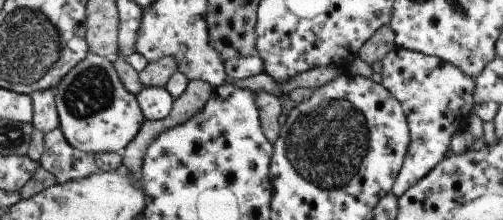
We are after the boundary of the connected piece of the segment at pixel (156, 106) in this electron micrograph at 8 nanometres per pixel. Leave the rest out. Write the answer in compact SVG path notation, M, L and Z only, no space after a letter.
M143 86L136 94L136 99L147 121L164 119L171 112L174 103L174 98L165 87Z

